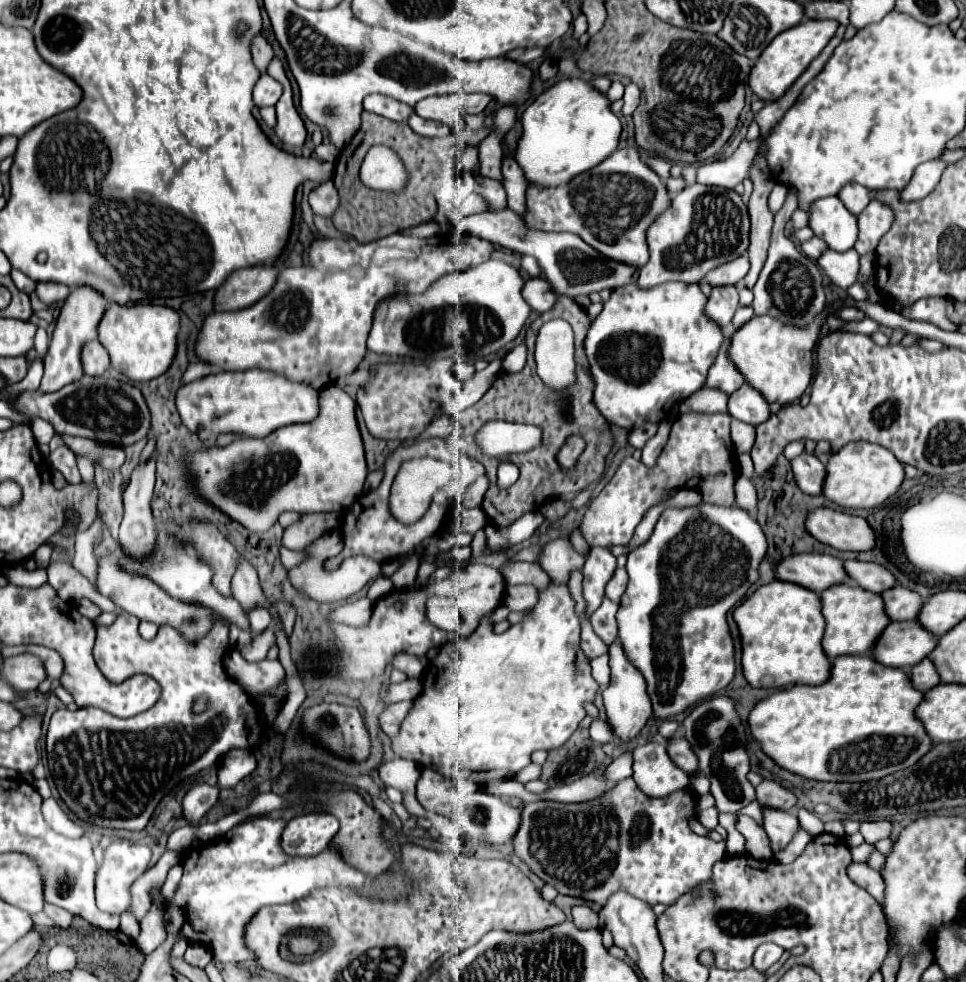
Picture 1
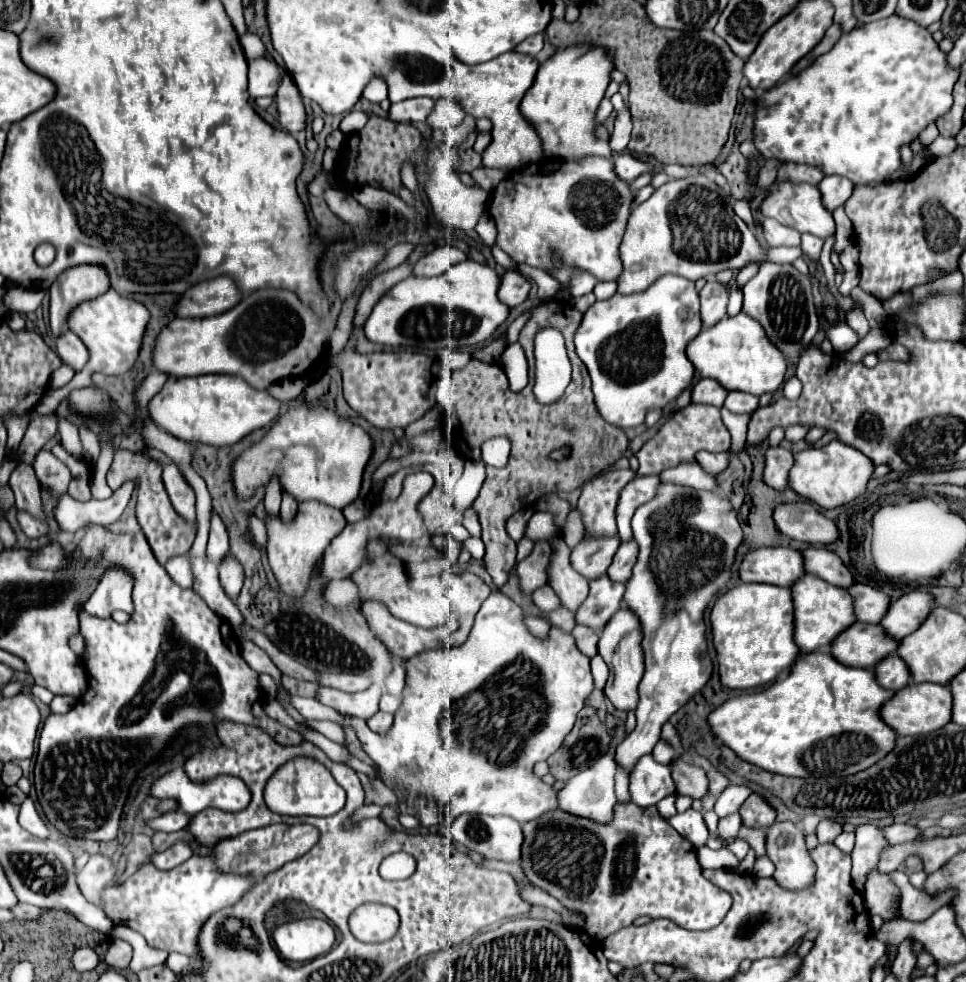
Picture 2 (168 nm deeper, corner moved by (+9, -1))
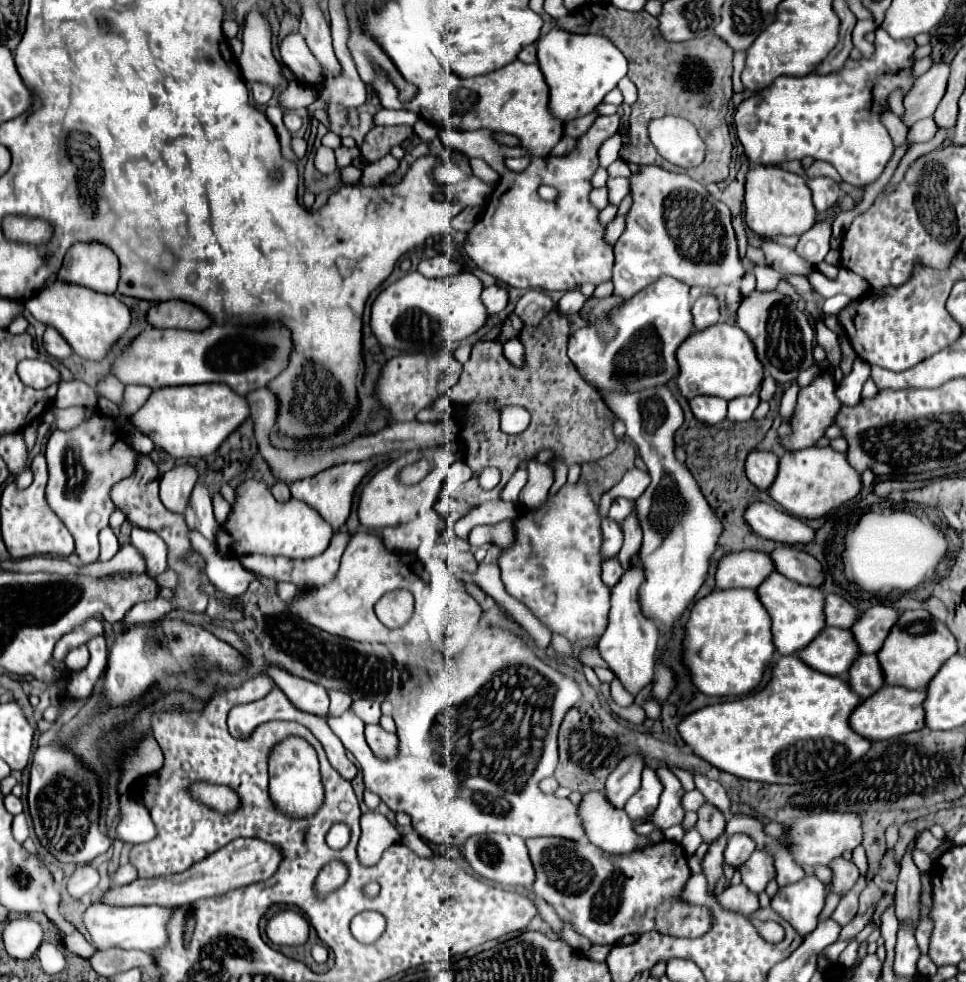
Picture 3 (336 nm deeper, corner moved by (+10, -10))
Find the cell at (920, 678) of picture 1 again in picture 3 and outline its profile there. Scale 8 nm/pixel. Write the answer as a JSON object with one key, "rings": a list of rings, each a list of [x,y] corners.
{"rings":[[[858,655],[848,669],[848,685],[860,697],[866,699],[874,693],[874,689],[884,687],[884,679],[880,679],[880,663],[876,655]]]}

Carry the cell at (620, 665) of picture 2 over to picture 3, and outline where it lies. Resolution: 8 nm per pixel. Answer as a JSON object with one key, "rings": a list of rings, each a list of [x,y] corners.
{"rings":[[[636,557],[630,569],[626,569],[622,579],[616,583],[616,587],[612,587],[610,621],[598,645],[602,659],[608,663],[612,673],[622,681],[622,685],[632,695],[636,695],[654,677],[654,653],[660,637],[656,623],[642,613],[642,607],[638,603],[638,589],[642,583],[644,583],[644,567],[638,563],[638,557]]]}

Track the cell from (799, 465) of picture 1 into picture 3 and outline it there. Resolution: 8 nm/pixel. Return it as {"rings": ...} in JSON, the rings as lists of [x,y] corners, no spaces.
{"rings":[[[750,451],[746,457],[746,475],[760,489],[766,491],[778,473],[778,457],[774,453]]]}

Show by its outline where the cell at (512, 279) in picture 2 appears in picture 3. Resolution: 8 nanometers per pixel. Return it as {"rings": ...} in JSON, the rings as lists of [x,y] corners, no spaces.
{"rings":[[[496,283],[496,285],[484,287],[480,299],[482,299],[486,311],[488,311],[490,315],[494,315],[494,313],[500,313],[500,311],[506,307],[506,303],[508,303],[508,291],[506,291],[504,285]]]}

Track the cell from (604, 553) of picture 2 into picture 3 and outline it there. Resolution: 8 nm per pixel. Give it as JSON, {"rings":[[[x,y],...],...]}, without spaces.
{"rings":[[[604,519],[602,521],[602,533],[604,533],[604,545],[602,545],[602,555],[604,557],[614,557],[622,549],[622,525],[614,519]]]}

